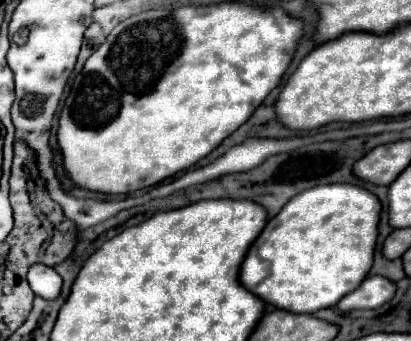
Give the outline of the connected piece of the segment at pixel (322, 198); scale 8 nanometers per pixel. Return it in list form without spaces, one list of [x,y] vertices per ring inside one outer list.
[[[326,184],[304,190],[268,220],[266,228],[248,250],[240,270],[244,288],[260,296],[264,302],[296,314],[310,314],[334,306],[342,296],[354,292],[354,288],[366,280],[374,262],[380,214],[382,202],[378,196],[358,184]]]

